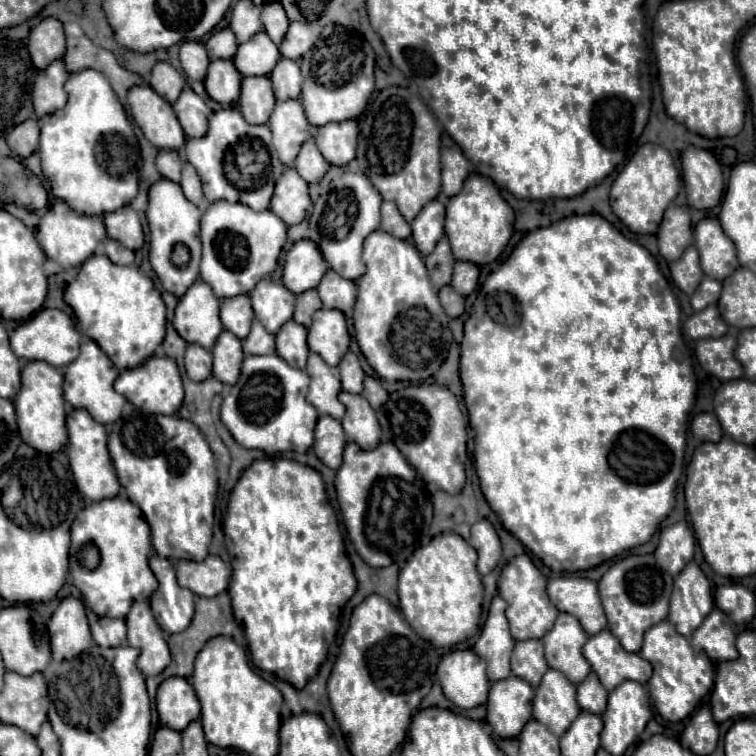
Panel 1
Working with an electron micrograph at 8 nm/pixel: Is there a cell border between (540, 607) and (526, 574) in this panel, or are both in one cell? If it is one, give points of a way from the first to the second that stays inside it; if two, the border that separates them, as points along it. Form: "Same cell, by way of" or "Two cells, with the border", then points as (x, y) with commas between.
Same cell, by way of (535, 598), (527, 596)

